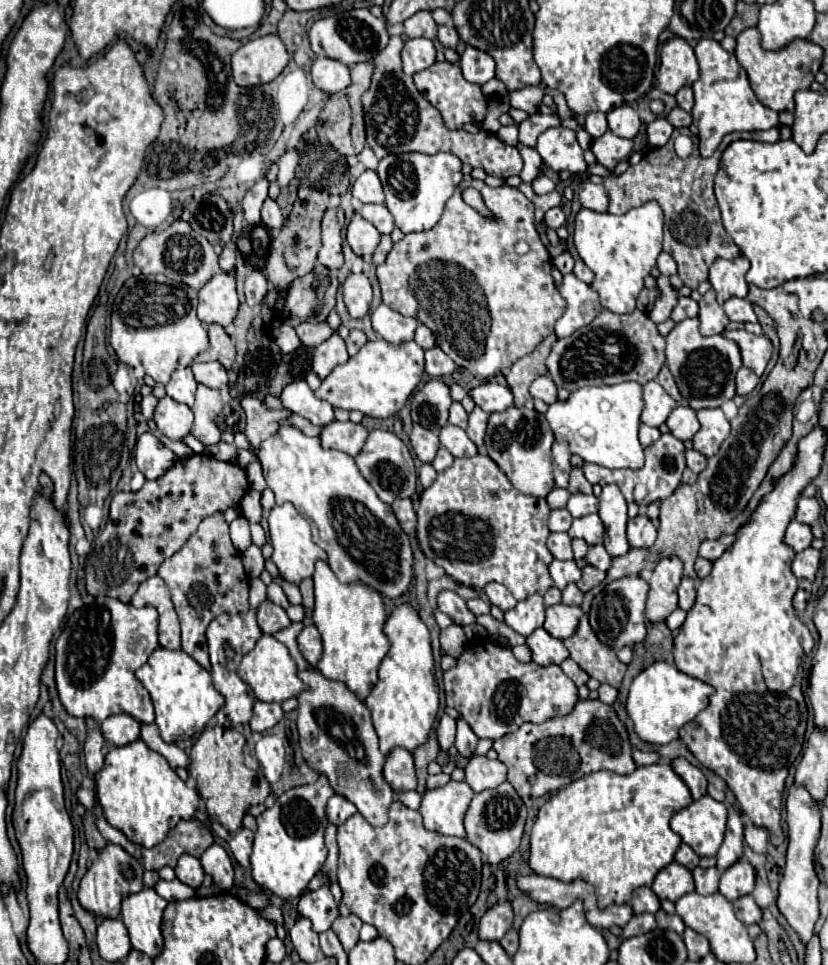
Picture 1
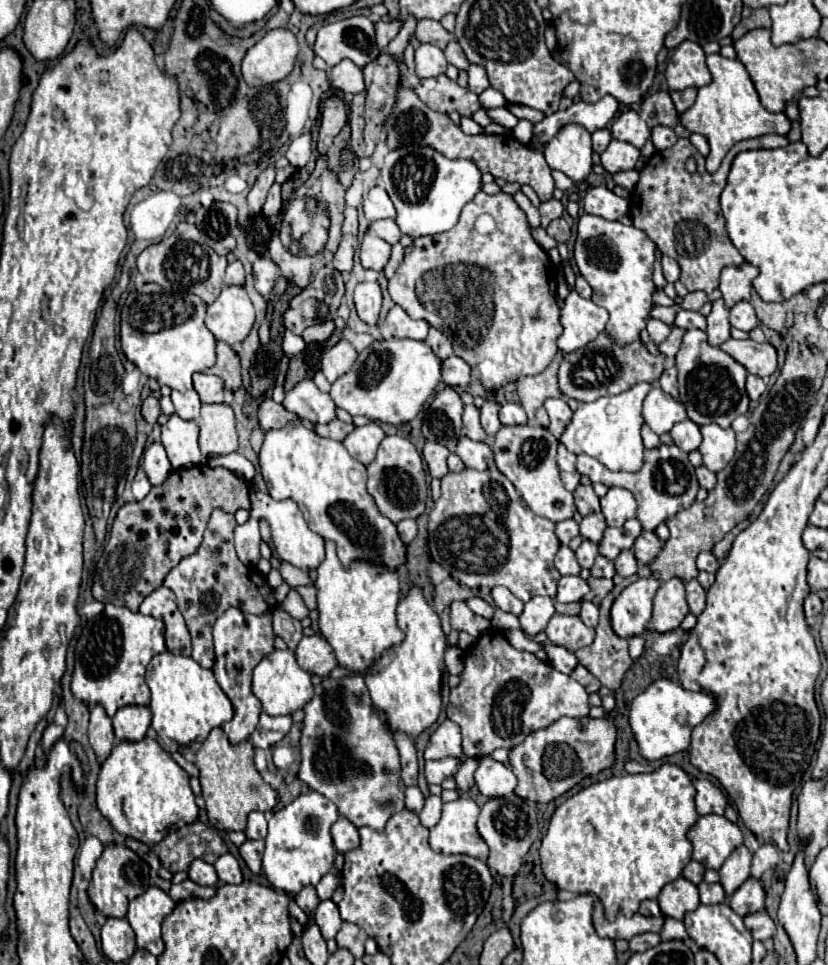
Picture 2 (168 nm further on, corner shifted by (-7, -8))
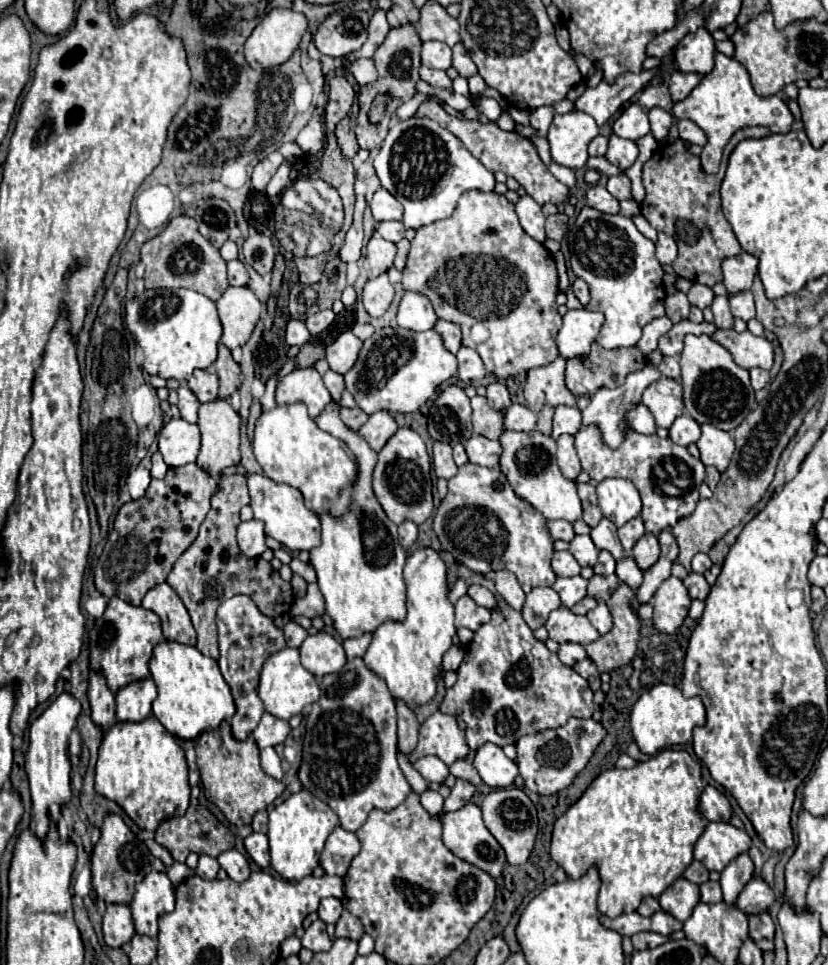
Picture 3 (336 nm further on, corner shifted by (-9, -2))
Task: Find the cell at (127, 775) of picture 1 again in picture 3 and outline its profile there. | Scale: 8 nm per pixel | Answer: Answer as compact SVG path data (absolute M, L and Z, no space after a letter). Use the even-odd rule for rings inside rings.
M155 716L143 722L117 722L107 730L99 748L95 790L117 802L139 828L153 832L161 822L183 816L189 808L185 752Z

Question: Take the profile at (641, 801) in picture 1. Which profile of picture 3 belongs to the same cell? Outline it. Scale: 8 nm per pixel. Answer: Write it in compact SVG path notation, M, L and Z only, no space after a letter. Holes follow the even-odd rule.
M661 750L657 756L637 762L637 766L629 770L605 770L591 782L583 796L557 818L549 848L551 860L557 862L573 880L585 876L593 866L599 870L601 914L615 918L623 912L635 912L643 898L657 898L693 862L693 844L707 826L705 816L701 816L697 808L703 786L699 762L685 750Z

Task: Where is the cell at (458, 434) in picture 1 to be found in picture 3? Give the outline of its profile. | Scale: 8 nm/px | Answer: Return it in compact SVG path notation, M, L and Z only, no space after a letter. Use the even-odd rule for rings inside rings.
M471 436L465 442L465 450L469 456L469 462L477 466L489 466L495 468L501 454L501 444L497 440L489 440L485 436Z

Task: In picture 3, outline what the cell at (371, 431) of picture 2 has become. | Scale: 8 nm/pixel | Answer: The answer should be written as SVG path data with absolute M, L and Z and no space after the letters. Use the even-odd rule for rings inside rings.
M375 412L357 432L371 446L371 450L379 452L393 432L397 432L397 424L389 412Z

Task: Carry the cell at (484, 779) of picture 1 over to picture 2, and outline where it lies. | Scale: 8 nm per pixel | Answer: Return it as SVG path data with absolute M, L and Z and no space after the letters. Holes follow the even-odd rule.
M485 756L479 760L475 770L475 784L479 786L481 794L487 798L501 798L509 796L517 786L517 776L501 762Z

